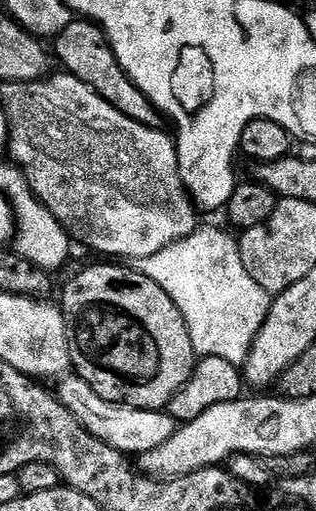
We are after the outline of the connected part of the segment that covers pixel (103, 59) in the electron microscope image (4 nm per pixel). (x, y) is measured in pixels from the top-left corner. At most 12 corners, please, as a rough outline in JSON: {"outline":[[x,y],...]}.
{"outline":[[74,18],[56,63],[119,114],[148,128],[162,113],[119,66],[105,32]]}

